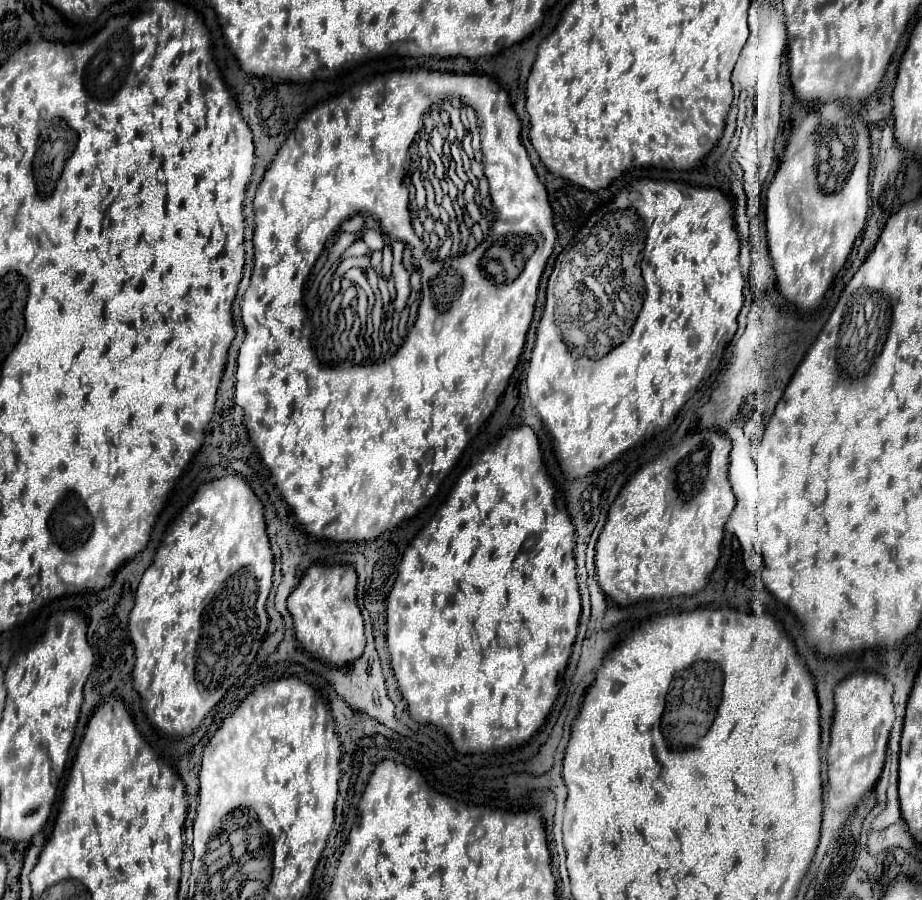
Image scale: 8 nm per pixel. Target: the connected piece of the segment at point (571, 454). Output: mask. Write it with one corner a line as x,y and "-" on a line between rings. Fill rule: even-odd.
635,180
627,188
627,194
623,194
619,210
627,210
627,206
647,226
647,242
643,242
647,302
643,302
643,314
639,314
631,338
615,350
619,326
599,326
599,334
563,334
563,342
567,342
567,350
563,350
563,342
555,334
555,318
551,318
555,290
547,286
547,304
537,326
537,340
529,362
529,400
551,434
555,456
569,480
579,480
605,468
637,442
663,432
703,380
719,366
725,346
737,332
737,314
743,306
745,280
739,270
739,236
733,226
733,206
723,192
671,180

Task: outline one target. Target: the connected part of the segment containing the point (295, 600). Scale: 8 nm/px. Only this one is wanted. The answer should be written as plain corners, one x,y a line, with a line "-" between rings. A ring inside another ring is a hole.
311,566
297,588
287,598
287,608
293,616
295,638
317,660
335,664
337,668
351,666
361,658
365,648
363,616
355,598
357,574
351,566

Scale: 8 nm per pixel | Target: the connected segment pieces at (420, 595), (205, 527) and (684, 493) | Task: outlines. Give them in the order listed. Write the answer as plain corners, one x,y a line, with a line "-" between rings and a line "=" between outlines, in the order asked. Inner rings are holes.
519,426
507,430
499,442
483,450
475,460
471,460
469,468
461,474
457,486
450,490
445,503
405,552
399,564
399,576
387,596
387,646
391,652
391,666
399,682
401,696
407,700
409,714
419,722
443,728
457,752
477,754
499,748
515,748
527,742
545,724
549,710
555,704
555,698
561,690
559,678
567,668
581,616
581,598
575,580
573,548
575,548
575,526
571,524
565,504
559,500
551,480
545,474
537,436
529,426
=
235,474
235,476
223,476
223,478
203,484
197,490
193,502
189,502
189,506
181,512
181,516
167,530
161,546
157,548
153,564
143,572
143,578
141,578
139,588
135,592
135,606
129,614
129,634
133,640
133,648
135,648
133,688
141,696
141,706
143,706
143,712
145,712
149,724
159,734
169,736
169,738
191,736
201,726
201,722
211,712
211,708
215,708
223,700
227,690
249,670
249,666
255,660
257,650
265,638
265,632
267,632
269,616
265,612
265,600
269,596
271,582
273,582
273,552
271,552
267,526
265,526
265,518
263,518
263,506
259,502
259,498
253,494
249,482
243,476
=
715,430
689,434
681,444
643,466
611,504
607,524
595,548
597,582
605,596
619,606
643,600
663,600
701,592
717,566
725,522
735,508
735,494
727,478
731,440

